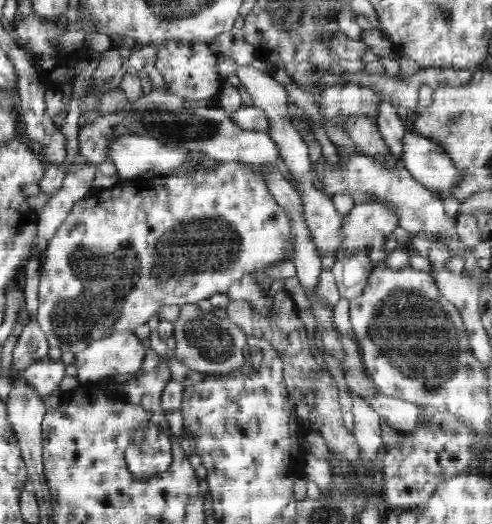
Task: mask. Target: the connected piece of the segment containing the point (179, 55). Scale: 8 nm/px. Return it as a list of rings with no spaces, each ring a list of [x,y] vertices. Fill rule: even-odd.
[[[179,39],[162,41],[158,46],[156,70],[164,77],[166,90],[179,99],[194,99],[194,101],[212,101],[219,97],[224,78],[216,71],[216,55],[211,47],[204,42],[184,42]],[[212,97],[212,99],[210,99]]]

